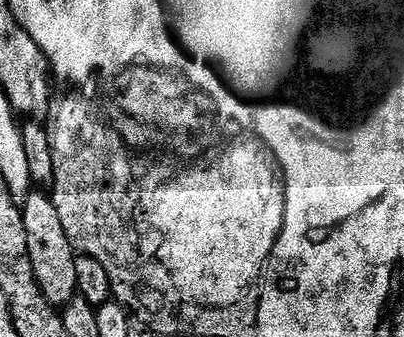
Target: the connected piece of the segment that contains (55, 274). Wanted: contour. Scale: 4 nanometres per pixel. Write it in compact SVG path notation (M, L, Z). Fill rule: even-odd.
M31 190L25 202L20 205L24 234L28 236L28 253L32 261L32 269L36 273L36 281L52 307L65 309L78 295L76 281L76 261L72 241L68 241L68 233L64 233L64 225L60 221L60 213L56 213L53 198L45 190Z

